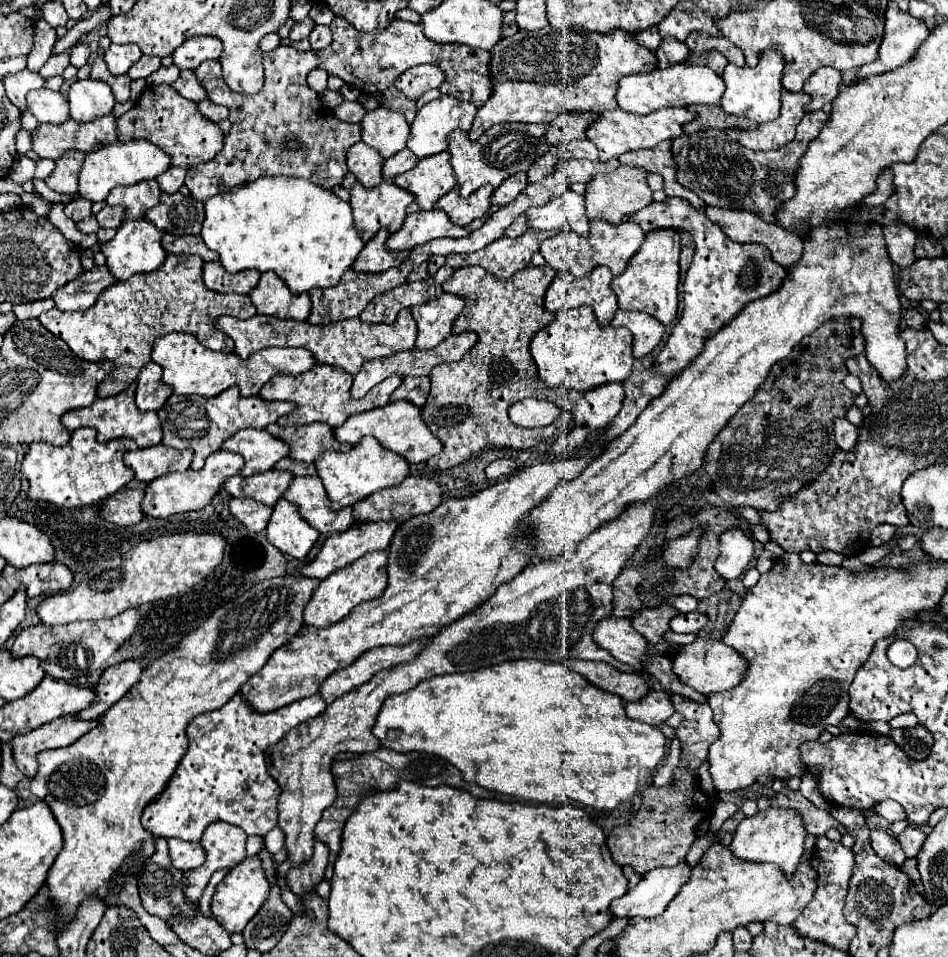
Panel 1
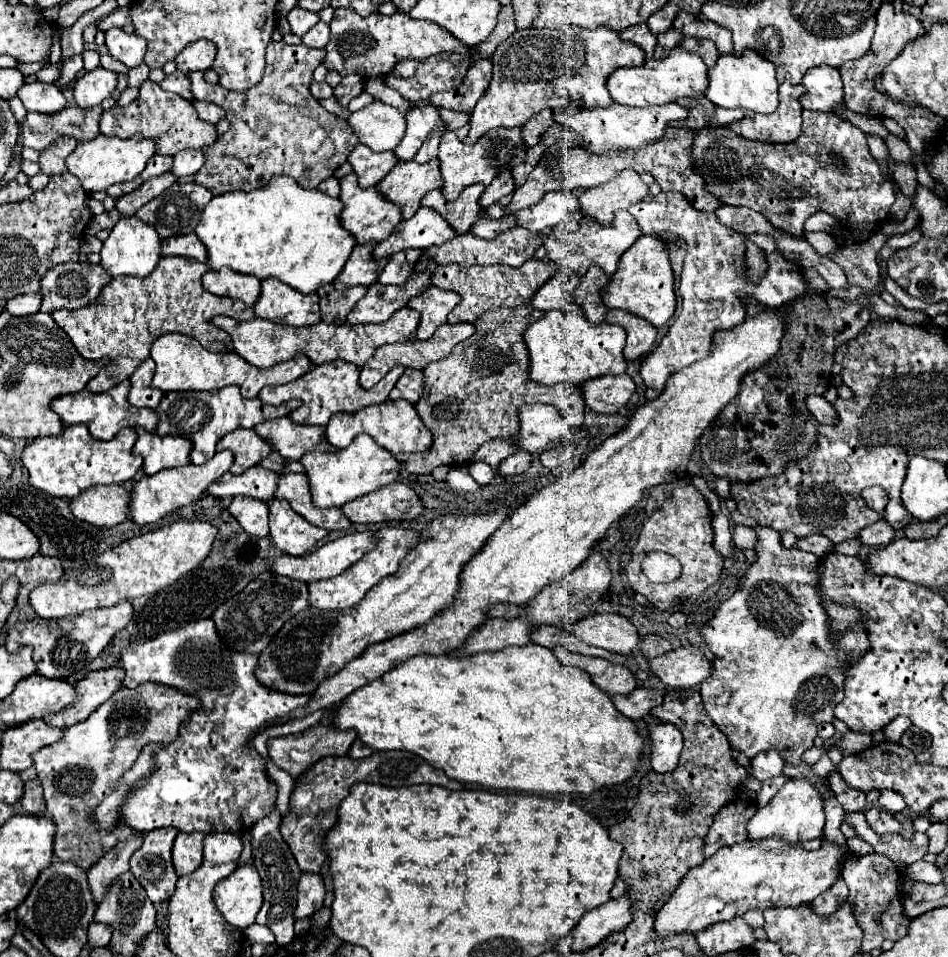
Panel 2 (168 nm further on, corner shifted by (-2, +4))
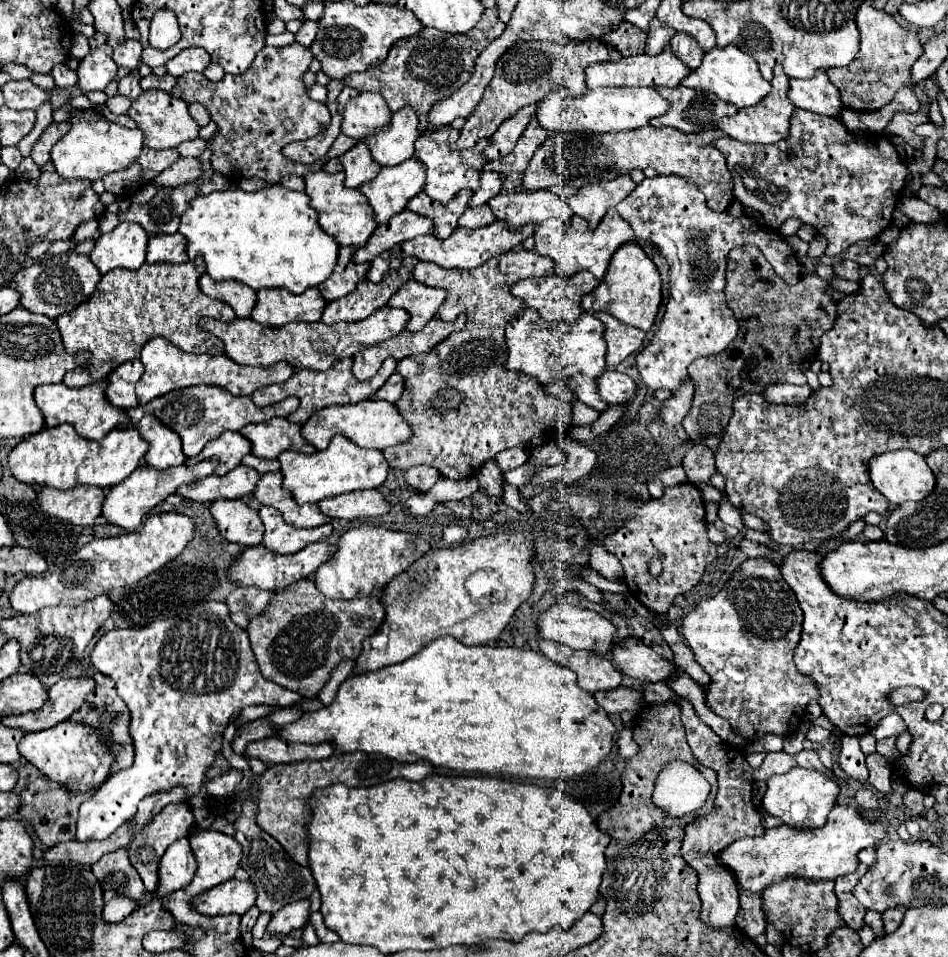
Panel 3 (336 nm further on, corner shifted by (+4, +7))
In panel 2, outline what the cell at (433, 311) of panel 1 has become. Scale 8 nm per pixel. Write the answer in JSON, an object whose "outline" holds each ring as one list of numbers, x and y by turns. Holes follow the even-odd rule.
{"outline":[[430,287,422,295,410,299,408,307,420,313,420,325,416,329,416,337,426,341,434,335,434,331,446,323,448,313,460,303,458,293]]}

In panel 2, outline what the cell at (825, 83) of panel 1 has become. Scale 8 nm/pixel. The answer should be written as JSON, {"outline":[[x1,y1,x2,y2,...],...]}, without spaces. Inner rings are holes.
{"outline":[[820,65,812,67,804,79,802,79,806,93,800,97,800,103,804,109,816,109,816,111,838,111,842,101,842,79,838,69]]}

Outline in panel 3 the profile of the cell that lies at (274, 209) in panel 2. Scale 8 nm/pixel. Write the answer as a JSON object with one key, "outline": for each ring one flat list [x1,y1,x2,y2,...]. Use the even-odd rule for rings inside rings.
{"outline":[[270,186,258,192,234,188,212,192,208,196,196,196,182,214,178,232,188,240,188,258,202,258,206,262,206,272,214,280,238,280,252,290,284,288,294,294,302,294,304,290,322,284,332,274,338,258,338,244,320,230,316,222,316,210,308,206,308,196,282,186]]}

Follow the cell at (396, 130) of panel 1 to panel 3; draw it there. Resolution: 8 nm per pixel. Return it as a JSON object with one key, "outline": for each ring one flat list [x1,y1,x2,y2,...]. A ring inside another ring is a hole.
{"outline":[[364,92,356,98,346,102,344,120,342,120,342,132,350,138,366,138,380,126,388,124,390,110,384,102,384,98,376,92]]}

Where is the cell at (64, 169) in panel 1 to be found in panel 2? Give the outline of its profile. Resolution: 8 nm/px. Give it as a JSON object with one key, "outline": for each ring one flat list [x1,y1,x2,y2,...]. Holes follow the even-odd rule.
{"outline":[[62,137,62,139,58,139,58,143,54,143,50,149,46,149,46,153,40,153,42,173,46,173,48,177,66,173,68,171,66,157,74,151,76,145,78,145,78,141,74,141,72,137]]}

